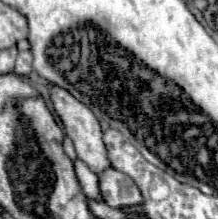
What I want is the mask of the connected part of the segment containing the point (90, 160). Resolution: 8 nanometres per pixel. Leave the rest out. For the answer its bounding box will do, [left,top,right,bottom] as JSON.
[52,85,110,175]

